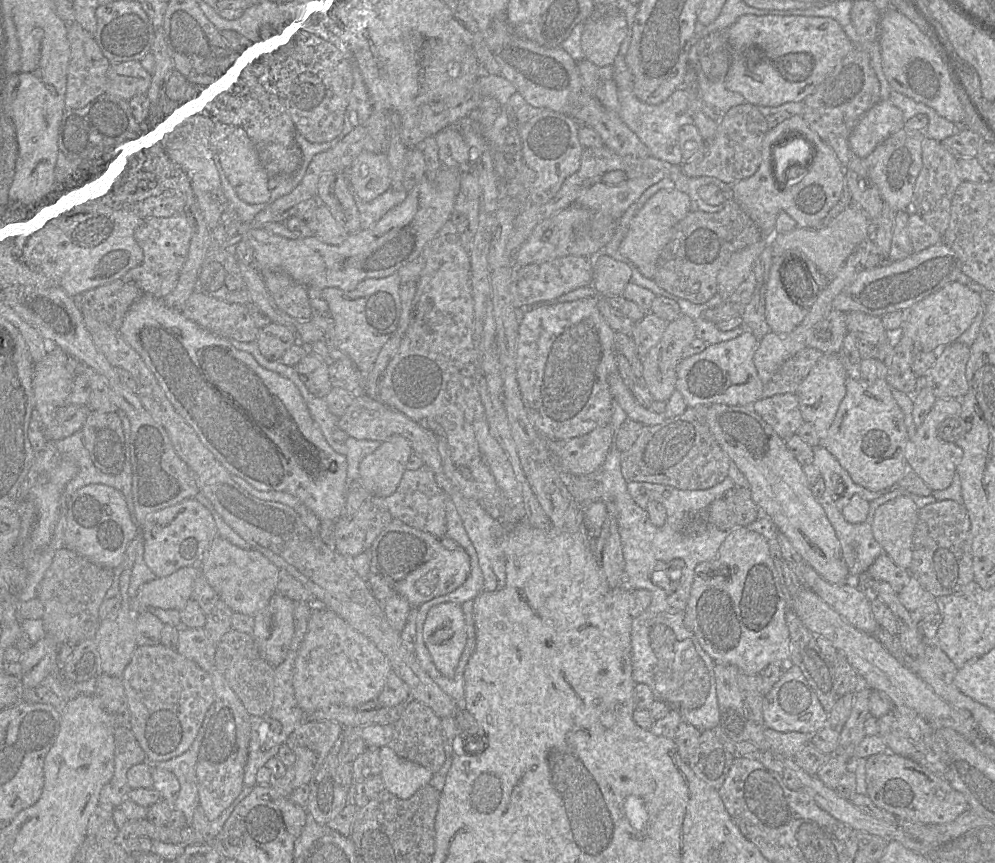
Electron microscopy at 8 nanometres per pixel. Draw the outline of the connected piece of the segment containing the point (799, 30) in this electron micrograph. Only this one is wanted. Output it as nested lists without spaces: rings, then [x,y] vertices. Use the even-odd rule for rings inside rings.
[[[745,14],[727,32],[730,65],[724,77],[725,87],[740,93],[746,102],[758,107],[803,102],[854,48],[842,26],[830,17]]]

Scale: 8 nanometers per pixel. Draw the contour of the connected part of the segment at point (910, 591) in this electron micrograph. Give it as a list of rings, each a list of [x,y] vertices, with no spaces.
[[[914,577],[898,592],[898,598],[918,624],[928,616],[940,613],[937,598],[930,594]]]

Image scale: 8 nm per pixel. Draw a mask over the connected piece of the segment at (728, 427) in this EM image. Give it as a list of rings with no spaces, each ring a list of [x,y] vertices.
[[[753,405],[707,407],[711,434],[732,463],[749,482],[752,500],[761,514],[783,533],[805,563],[831,584],[845,584],[848,568],[842,558],[840,542],[823,507],[812,495],[803,467],[780,438],[754,410]]]

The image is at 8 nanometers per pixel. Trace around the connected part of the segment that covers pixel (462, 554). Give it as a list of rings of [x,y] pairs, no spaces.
[[[393,518],[370,548],[366,581],[379,602],[384,603],[397,594],[404,597],[411,608],[418,608],[436,597],[456,590],[466,581],[470,571],[469,555],[454,540],[447,536],[437,538]]]

